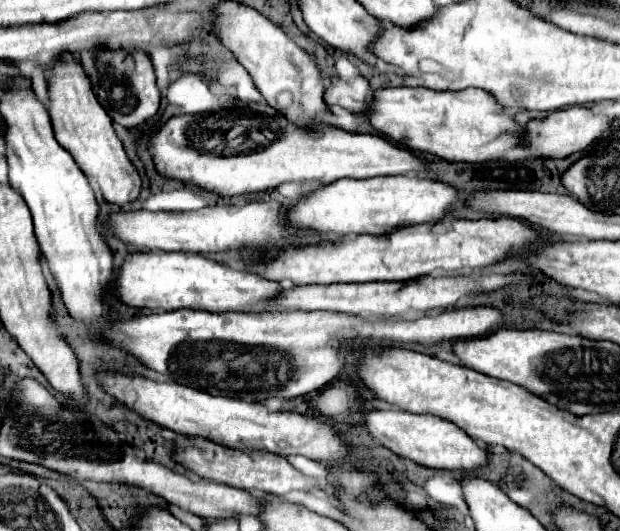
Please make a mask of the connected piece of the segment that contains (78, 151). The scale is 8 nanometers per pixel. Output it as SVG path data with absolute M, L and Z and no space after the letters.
M58 64L52 68L52 78L48 82L48 96L52 102L50 118L54 136L60 146L64 146L80 166L80 170L94 178L102 198L108 204L126 206L140 198L142 192L142 178L130 158L124 152L122 142L116 136L110 116L96 100L88 76L82 72L80 64Z

